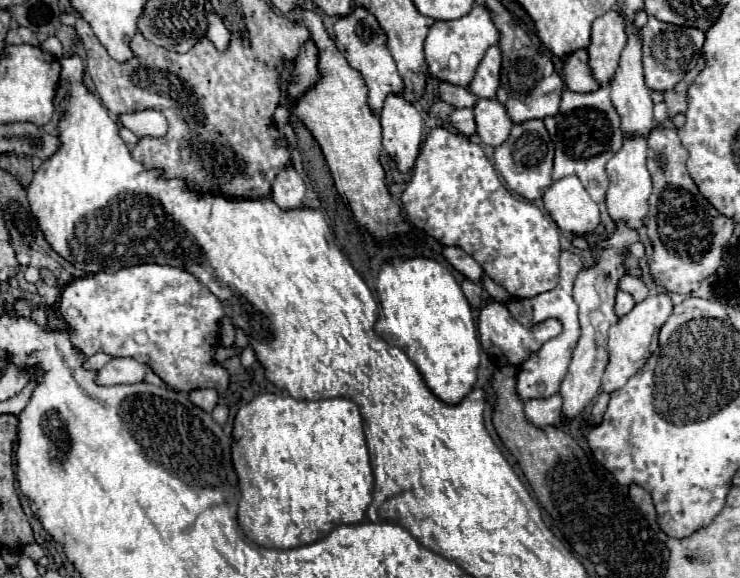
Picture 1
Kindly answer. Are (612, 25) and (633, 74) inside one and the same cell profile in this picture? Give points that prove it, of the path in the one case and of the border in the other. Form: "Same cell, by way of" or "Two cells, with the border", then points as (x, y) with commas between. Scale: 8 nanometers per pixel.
Two cells, with the border (610, 85), (611, 80), (614, 78), (615, 72), (617, 71), (621, 52), (623, 51), (625, 44), (627, 43), (627, 35), (625, 32), (625, 18)

